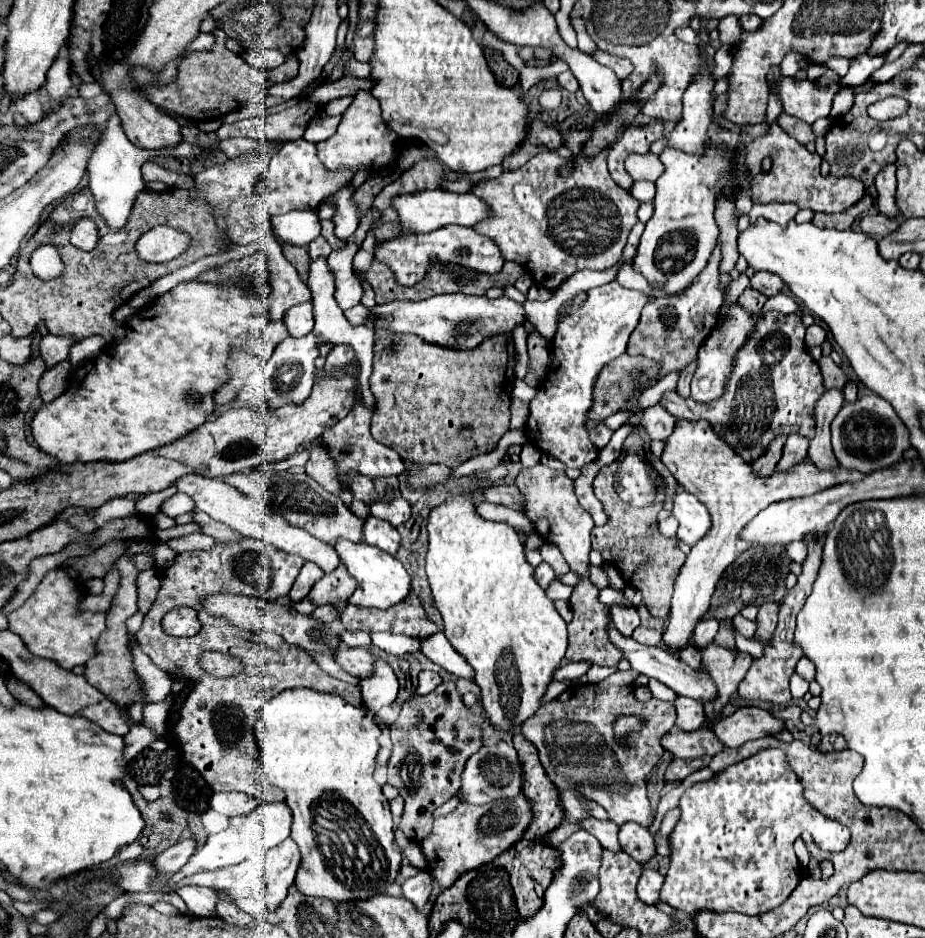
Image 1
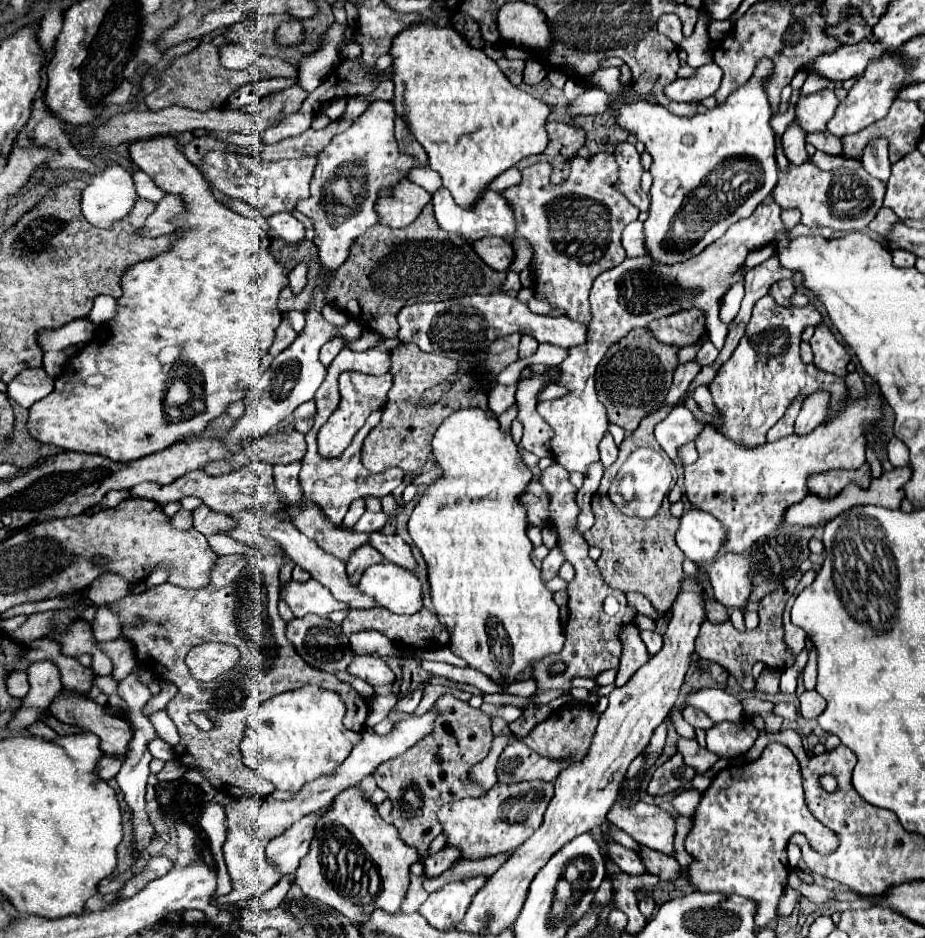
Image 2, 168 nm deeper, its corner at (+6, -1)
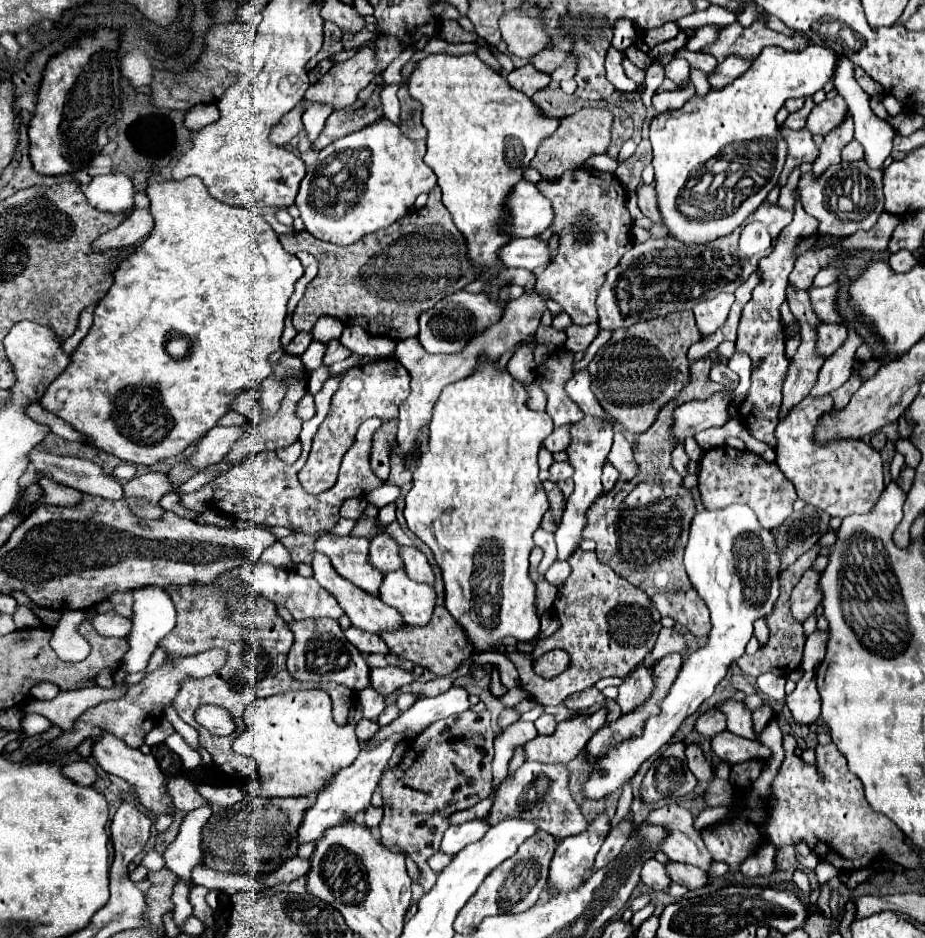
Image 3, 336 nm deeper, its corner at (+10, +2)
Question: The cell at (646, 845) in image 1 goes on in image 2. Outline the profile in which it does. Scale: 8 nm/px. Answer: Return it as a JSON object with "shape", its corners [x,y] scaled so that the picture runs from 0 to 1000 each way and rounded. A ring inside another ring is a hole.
{"shape":[[[697,902],[693,904],[693,915],[697,915],[697,923],[704,932],[712,934],[715,938],[730,938],[738,932],[734,919],[721,910],[708,908],[708,906],[697,906]]]}

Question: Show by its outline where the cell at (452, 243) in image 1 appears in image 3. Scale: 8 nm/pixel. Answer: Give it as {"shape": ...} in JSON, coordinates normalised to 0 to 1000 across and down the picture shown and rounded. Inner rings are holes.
{"shape":[[[555,253],[548,261],[539,268],[539,278],[544,285],[565,285],[565,287],[587,287],[596,278],[596,270],[591,268],[591,259],[578,253],[565,255]]]}

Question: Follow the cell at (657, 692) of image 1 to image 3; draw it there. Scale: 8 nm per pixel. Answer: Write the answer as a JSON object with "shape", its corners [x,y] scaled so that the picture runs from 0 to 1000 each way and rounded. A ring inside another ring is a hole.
{"shape":[[[782,779],[779,784],[773,784],[769,788],[769,799],[777,809],[782,809],[790,816],[803,813],[803,811],[810,811],[810,809],[818,809],[818,807],[821,809],[829,807],[827,805],[829,801],[827,801],[825,794],[821,794],[812,788],[801,788],[799,784],[792,784],[788,779]]]}

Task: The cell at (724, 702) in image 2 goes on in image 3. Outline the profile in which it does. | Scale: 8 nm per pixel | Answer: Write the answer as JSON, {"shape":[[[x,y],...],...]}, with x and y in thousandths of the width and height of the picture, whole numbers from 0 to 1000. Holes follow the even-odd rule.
{"shape":[[[786,745],[786,747],[775,749],[773,756],[784,762],[786,779],[801,784],[801,786],[808,786],[808,788],[816,788],[814,777],[812,777],[812,758],[801,747]]]}

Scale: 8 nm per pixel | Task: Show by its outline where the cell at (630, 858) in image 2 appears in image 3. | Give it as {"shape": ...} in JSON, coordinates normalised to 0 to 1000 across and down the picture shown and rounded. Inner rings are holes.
{"shape":[[[702,916],[695,920],[693,939],[695,939],[695,943],[699,943],[702,948],[708,948],[708,950],[719,950],[725,941],[725,937],[719,931],[717,920],[712,920],[710,916]]]}

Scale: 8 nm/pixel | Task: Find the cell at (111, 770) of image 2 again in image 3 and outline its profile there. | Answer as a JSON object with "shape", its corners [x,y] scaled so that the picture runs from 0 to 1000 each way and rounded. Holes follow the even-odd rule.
{"shape":[[[81,811],[68,818],[70,826],[85,837],[101,837],[105,833],[105,822],[94,811]]]}

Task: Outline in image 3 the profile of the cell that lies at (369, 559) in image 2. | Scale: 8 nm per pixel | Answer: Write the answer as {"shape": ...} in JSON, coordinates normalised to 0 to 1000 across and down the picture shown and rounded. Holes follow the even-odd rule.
{"shape":[[[408,570],[401,575],[399,583],[399,602],[418,611],[425,607],[434,607],[431,598],[431,581],[421,570]]]}

